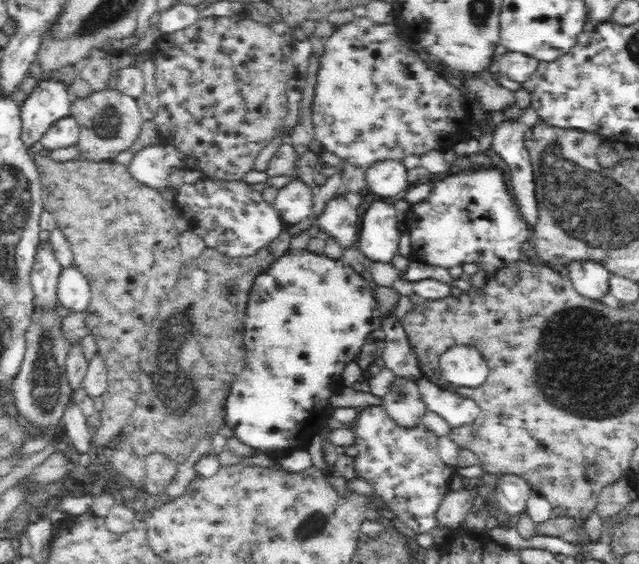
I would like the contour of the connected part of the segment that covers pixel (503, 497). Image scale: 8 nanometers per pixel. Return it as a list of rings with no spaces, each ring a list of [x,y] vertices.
[[[515,474],[501,475],[496,483],[496,500],[507,514],[519,515],[526,507],[532,486]]]

